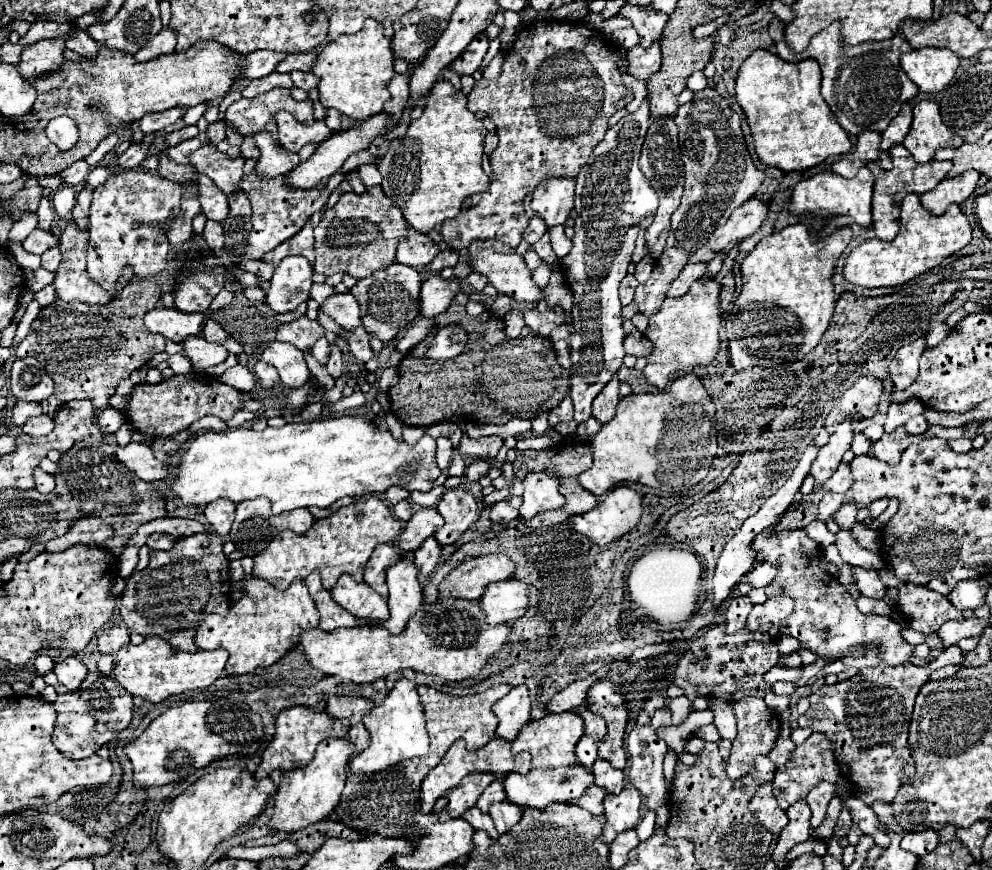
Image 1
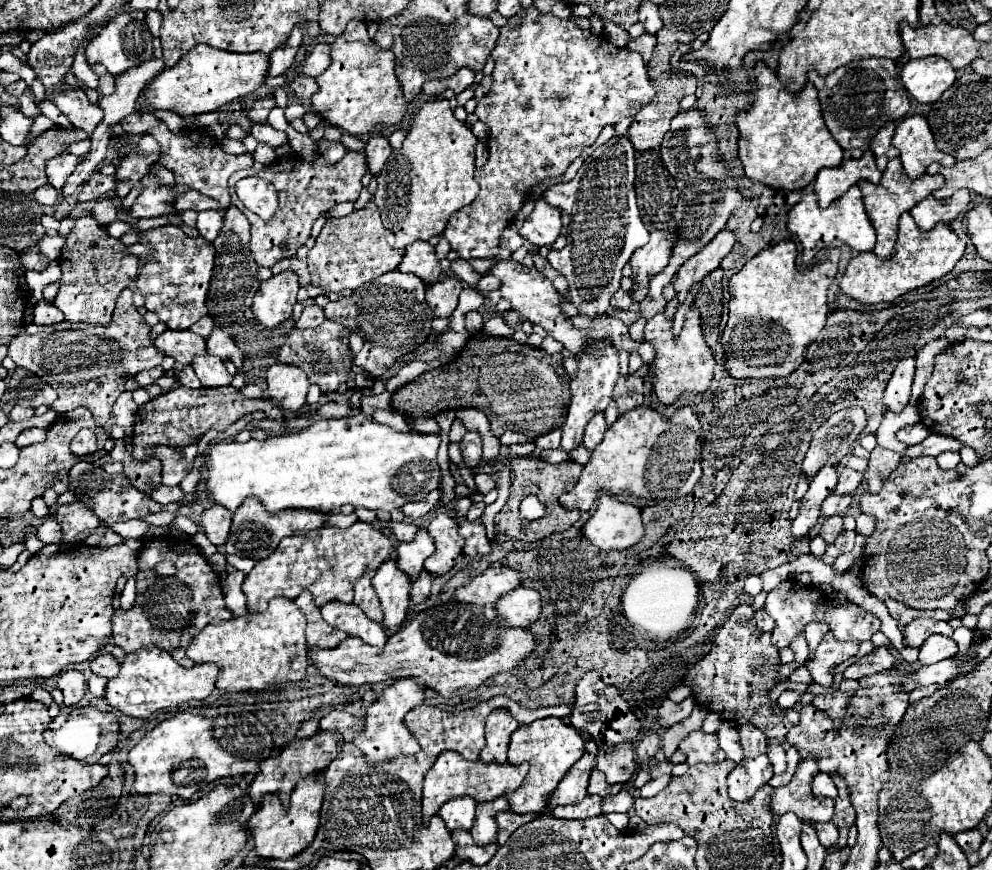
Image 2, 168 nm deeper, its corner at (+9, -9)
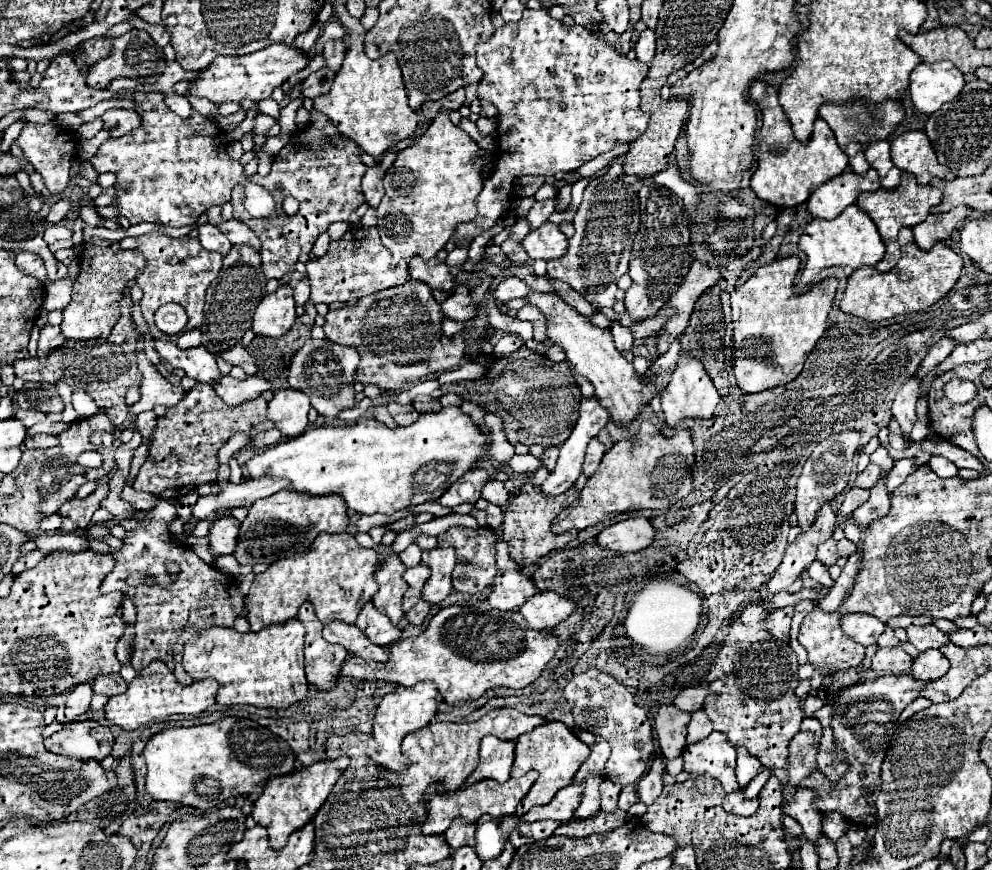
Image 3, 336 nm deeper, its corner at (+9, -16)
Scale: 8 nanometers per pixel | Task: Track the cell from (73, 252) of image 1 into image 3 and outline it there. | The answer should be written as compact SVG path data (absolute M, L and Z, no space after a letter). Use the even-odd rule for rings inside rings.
M92 238L80 252L80 268L80 276L72 286L72 302L64 308L62 332L68 340L108 338L120 318L122 292L142 272L144 256L138 250L120 248L118 242Z

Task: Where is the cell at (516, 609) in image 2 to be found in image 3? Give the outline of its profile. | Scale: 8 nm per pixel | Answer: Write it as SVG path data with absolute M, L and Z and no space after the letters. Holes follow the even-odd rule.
M538 592L526 604L522 604L522 610L518 610L530 628L544 630L554 628L562 620L566 620L576 610L576 602L568 596L562 596L558 592Z

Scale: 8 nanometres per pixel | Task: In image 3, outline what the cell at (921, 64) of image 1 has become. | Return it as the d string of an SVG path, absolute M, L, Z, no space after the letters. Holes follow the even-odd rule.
M934 62L934 64L920 64L918 70L910 74L910 96L922 114L936 112L942 104L954 100L964 88L964 74L952 62Z

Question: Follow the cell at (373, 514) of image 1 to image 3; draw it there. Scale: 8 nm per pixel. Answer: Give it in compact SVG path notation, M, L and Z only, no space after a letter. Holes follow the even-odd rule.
M320 534L306 554L294 554L294 556L276 560L274 564L270 564L270 568L266 572L256 574L250 594L246 596L246 610L248 610L246 620L250 622L250 632L260 632L262 628L266 628L270 624L286 624L288 620L296 618L302 602L312 602L314 612L322 624L330 624L334 620L354 624L362 606L366 602L370 602L378 590L378 582L374 580L374 572L376 572L378 564L380 564L380 560L378 560L376 550L362 548L354 540L354 536L350 536L350 534Z

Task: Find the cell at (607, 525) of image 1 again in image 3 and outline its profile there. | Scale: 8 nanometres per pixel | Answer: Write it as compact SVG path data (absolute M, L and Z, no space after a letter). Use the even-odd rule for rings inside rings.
M636 516L604 528L596 540L608 550L640 552L654 542L654 528L644 516Z

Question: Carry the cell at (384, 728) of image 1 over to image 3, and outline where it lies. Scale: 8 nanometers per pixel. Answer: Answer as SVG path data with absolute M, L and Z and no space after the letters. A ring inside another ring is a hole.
M418 682L416 686L410 686L410 688L398 688L396 692L392 694L386 694L376 710L376 720L374 720L374 740L376 740L376 750L370 754L370 758L384 766L386 770L392 770L392 772L406 772L408 768L408 760L402 756L400 752L400 744L402 744L402 738L410 732L416 732L420 728L426 728L434 714L438 712L438 688L434 682Z

